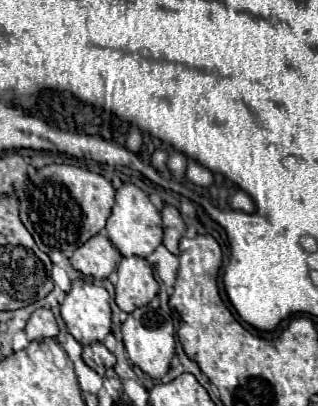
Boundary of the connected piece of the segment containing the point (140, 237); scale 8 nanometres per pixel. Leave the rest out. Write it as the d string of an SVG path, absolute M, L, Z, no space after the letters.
M126 183L116 191L116 203L112 207L112 215L106 223L106 231L114 247L122 257L148 257L162 243L162 219L160 213L150 203L148 195L140 191L136 185Z

